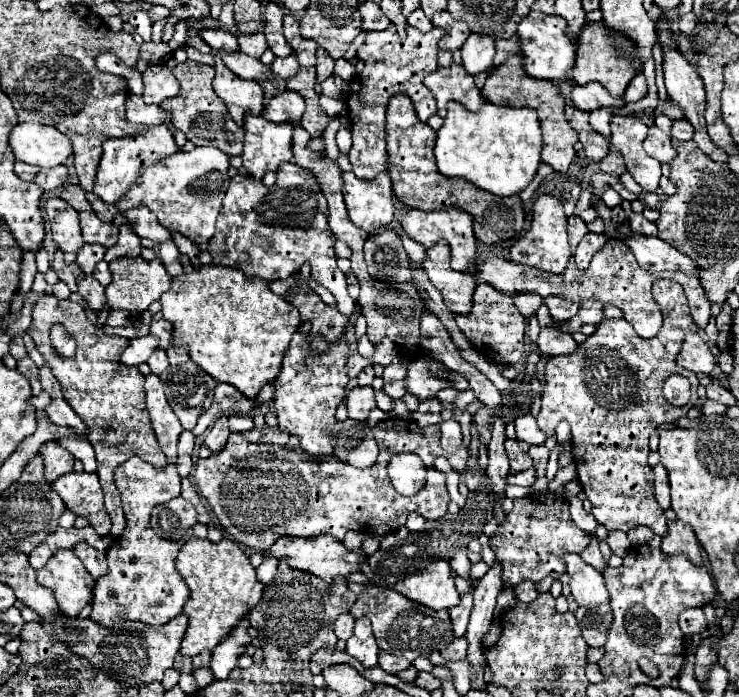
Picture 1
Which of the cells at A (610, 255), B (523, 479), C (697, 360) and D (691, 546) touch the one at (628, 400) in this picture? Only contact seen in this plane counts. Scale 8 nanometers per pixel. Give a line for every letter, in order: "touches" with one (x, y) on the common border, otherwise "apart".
A: touches (636, 331)
B: apart
C: touches (680, 351)
D: touches (667, 530)

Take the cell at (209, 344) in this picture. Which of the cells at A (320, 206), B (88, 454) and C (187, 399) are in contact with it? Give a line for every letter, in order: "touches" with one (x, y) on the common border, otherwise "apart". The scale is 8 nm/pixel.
A: touches (241, 271)
B: apart
C: touches (204, 370)

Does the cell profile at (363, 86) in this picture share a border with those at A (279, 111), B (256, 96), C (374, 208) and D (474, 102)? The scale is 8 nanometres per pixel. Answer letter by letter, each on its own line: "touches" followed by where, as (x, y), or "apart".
A: apart
B: apart
C: touches (367, 179)
D: touches (429, 88)

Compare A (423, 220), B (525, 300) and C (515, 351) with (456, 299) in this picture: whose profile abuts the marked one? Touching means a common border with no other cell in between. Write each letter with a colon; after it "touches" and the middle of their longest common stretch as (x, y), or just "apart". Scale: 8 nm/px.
A: touches (449, 256)
B: apart
C: touches (472, 302)

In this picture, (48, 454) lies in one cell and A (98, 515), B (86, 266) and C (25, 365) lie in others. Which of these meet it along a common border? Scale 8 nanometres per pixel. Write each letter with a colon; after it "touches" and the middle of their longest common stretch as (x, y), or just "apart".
A: touches (61, 476)
B: apart
C: apart

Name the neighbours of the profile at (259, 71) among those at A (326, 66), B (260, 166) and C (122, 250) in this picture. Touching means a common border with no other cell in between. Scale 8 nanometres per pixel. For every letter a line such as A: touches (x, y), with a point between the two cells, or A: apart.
A: apart
B: apart
C: apart

